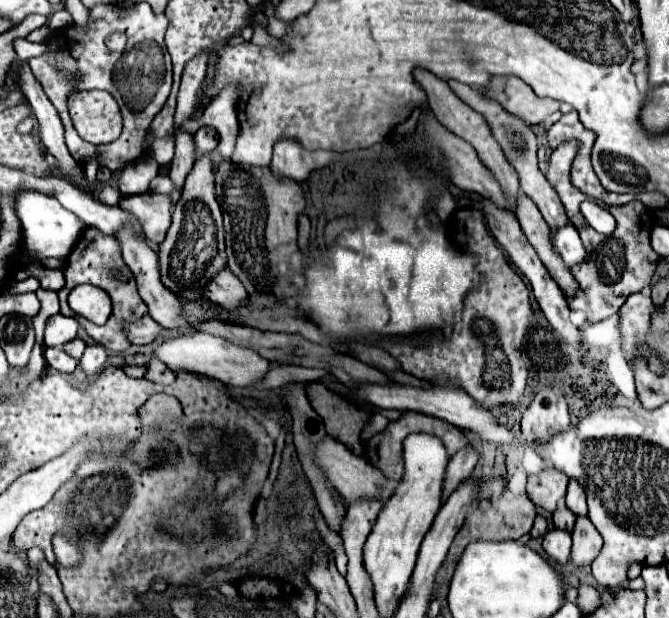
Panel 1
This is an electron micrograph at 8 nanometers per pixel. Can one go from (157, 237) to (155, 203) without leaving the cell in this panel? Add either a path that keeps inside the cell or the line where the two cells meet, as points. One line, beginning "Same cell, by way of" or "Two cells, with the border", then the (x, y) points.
Same cell, by way of (153, 222)

